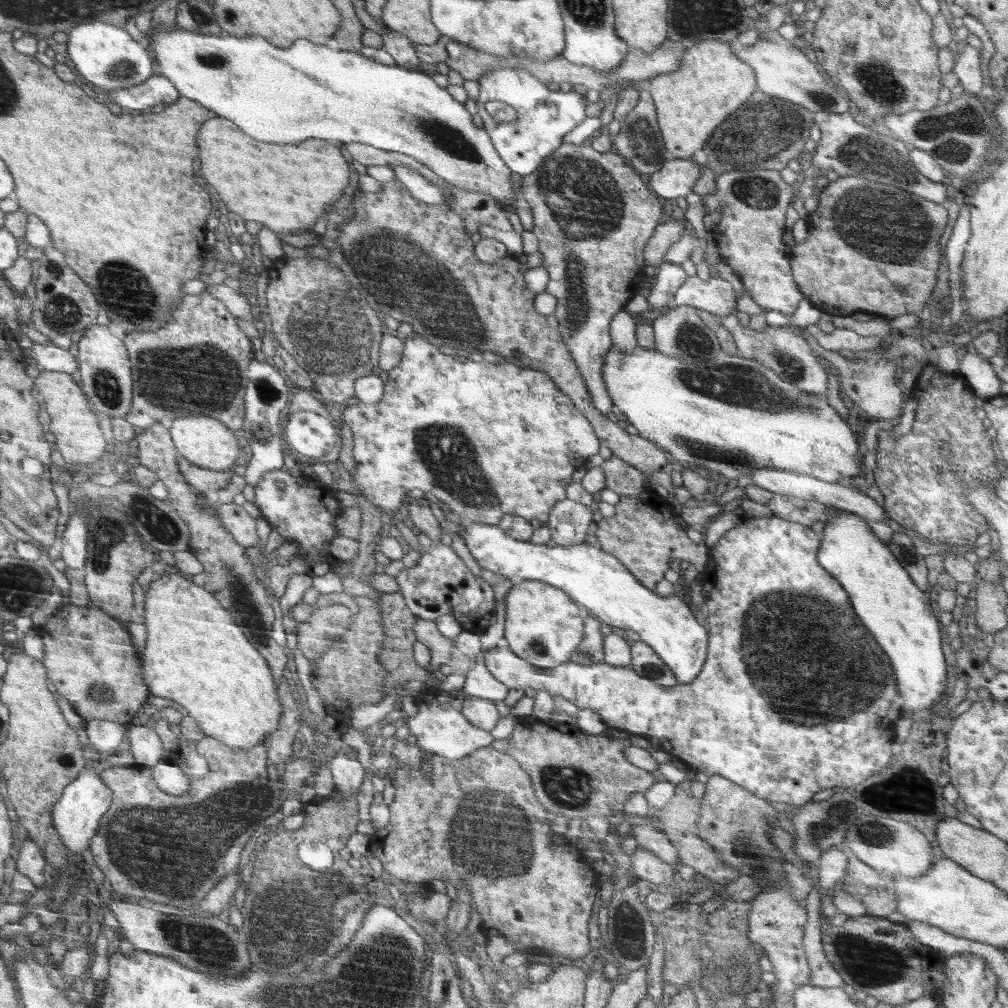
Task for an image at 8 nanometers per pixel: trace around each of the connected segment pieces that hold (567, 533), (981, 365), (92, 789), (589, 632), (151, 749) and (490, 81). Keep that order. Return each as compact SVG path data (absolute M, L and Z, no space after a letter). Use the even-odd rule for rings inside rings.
M569 499L559 501L549 514L551 540L560 546L586 542L594 528L594 513L589 506Z
M971 349L963 356L960 365L960 373L967 382L970 390L983 400L990 400L992 397L1000 396L1002 381L998 379L992 369L992 364L986 362L982 356Z
M92 769L82 771L72 785L65 788L60 800L52 810L55 828L62 836L66 848L74 852L74 855L87 855L90 842L100 828L101 818L112 808L113 791L106 785L100 774L92 772Z
M591 615L584 618L584 624L584 640L580 641L580 650L571 660L586 666L602 663L605 660L604 636L600 634L602 624Z
M130 725L130 752L137 766L152 767L164 759L164 743L153 729L143 725Z
M506 67L488 71L478 81L479 94L476 104L477 113L483 120L483 128L489 133L493 146L506 166L522 177L533 173L546 157L561 149L565 136L587 117L584 112L586 104L582 102L582 96L578 92L563 92L561 89L552 92L527 70ZM489 101L507 102L516 109L519 118L509 124L496 122L485 109Z

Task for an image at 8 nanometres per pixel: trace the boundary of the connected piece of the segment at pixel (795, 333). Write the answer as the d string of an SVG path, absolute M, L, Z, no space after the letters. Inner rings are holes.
M730 314L720 320L725 329L733 336L737 355L755 362L760 362L766 368L770 368L776 376L784 382L793 383L808 394L825 395L828 388L829 374L823 370L820 363L816 362L815 354L810 344L806 341L802 332L791 326L766 327L763 332L744 327L738 322L735 314Z

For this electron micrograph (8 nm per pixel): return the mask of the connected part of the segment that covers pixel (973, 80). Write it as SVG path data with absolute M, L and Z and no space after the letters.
M966 45L955 61L953 72L959 78L959 84L968 92L979 93L982 88L982 68L980 67L980 55L982 50L976 50L973 46Z

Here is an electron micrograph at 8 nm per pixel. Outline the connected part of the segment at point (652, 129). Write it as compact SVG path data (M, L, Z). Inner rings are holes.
M647 88L640 90L638 104L621 120L620 130L616 136L612 136L614 151L629 160L632 166L637 167L644 176L649 176L662 168L662 165L671 159L659 124L657 110L653 103L650 91Z

